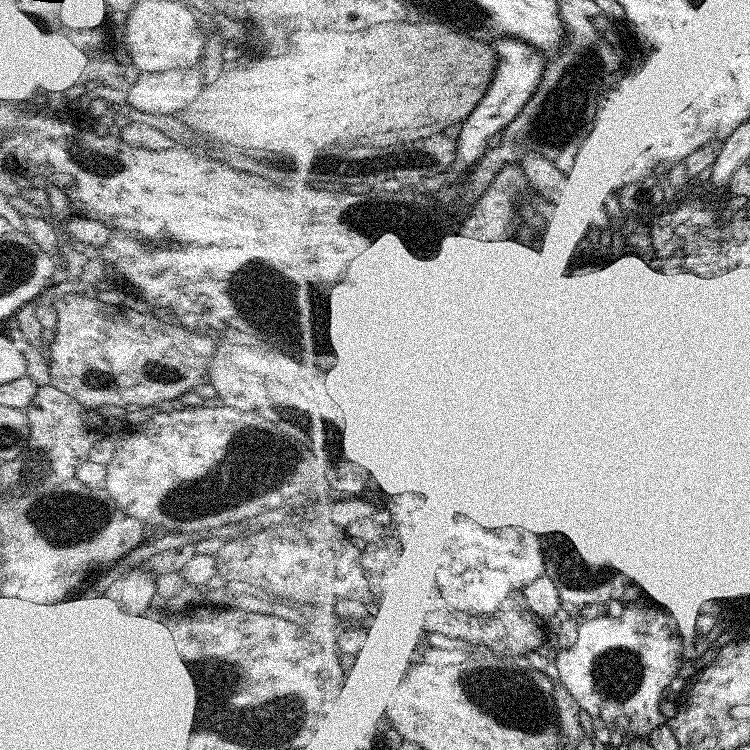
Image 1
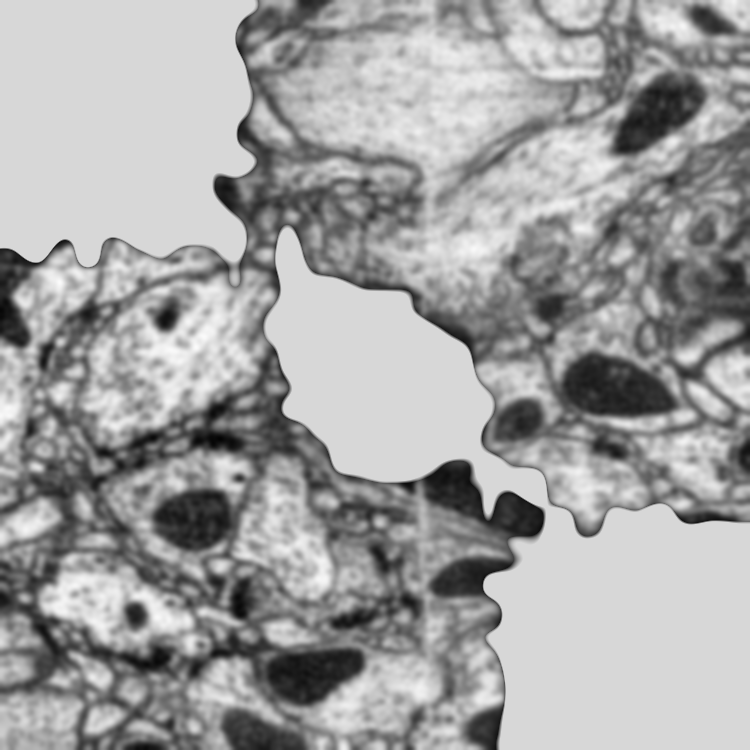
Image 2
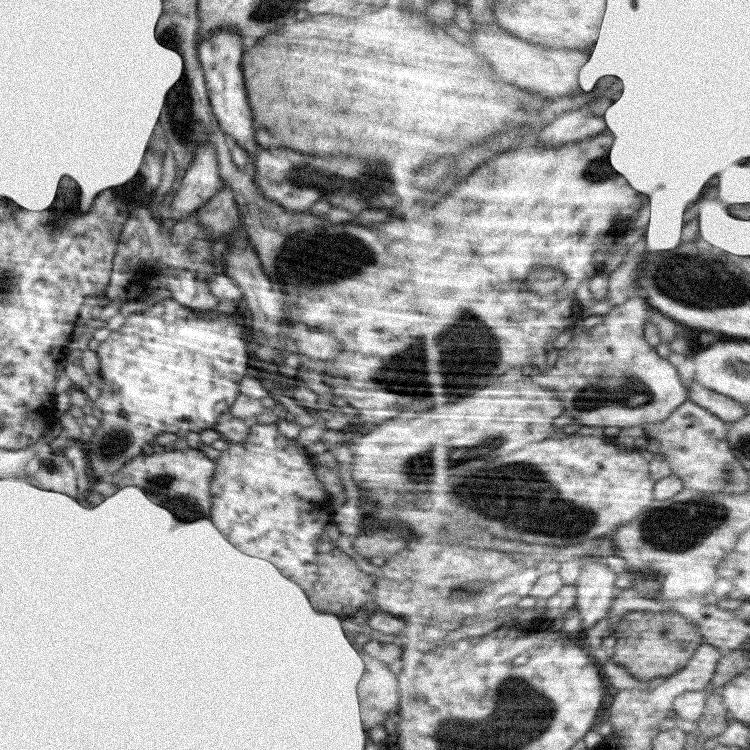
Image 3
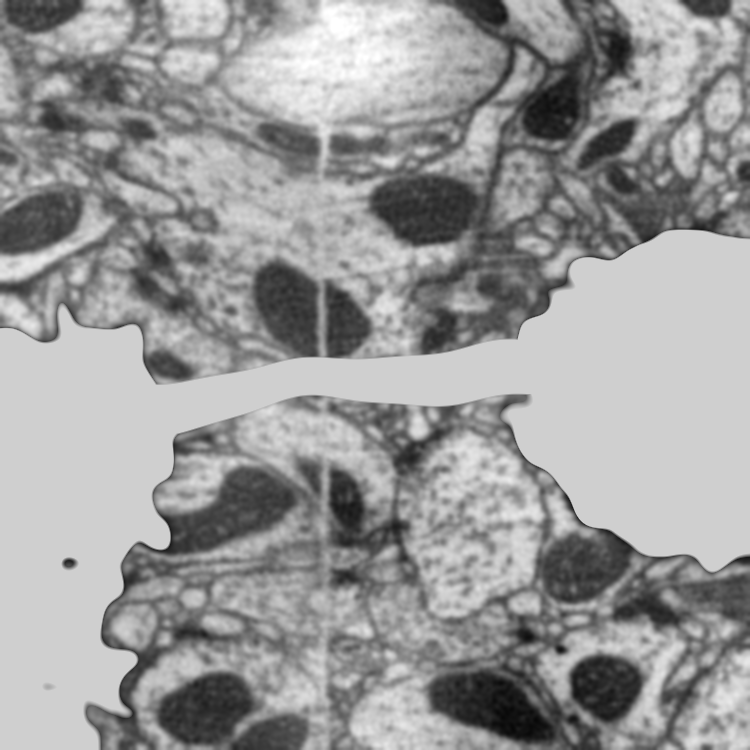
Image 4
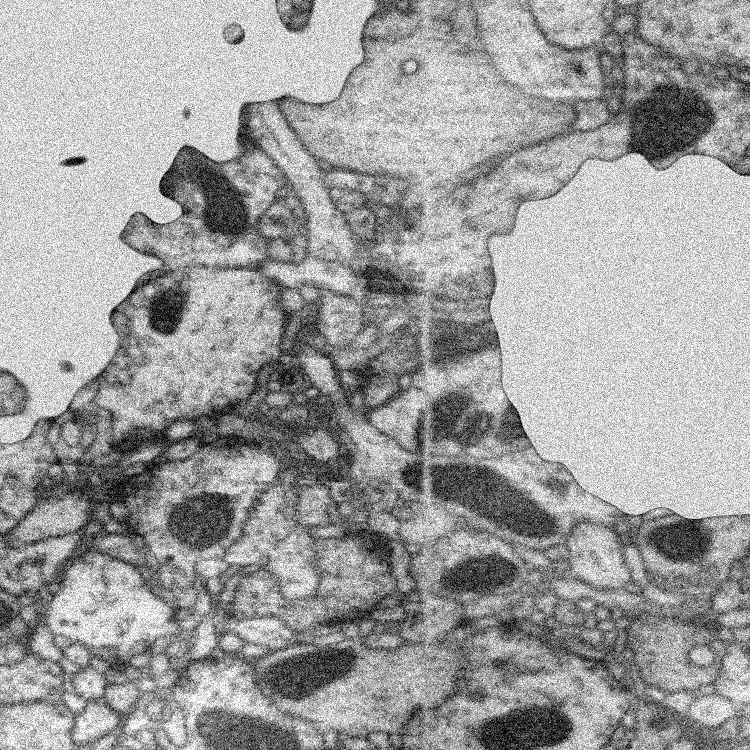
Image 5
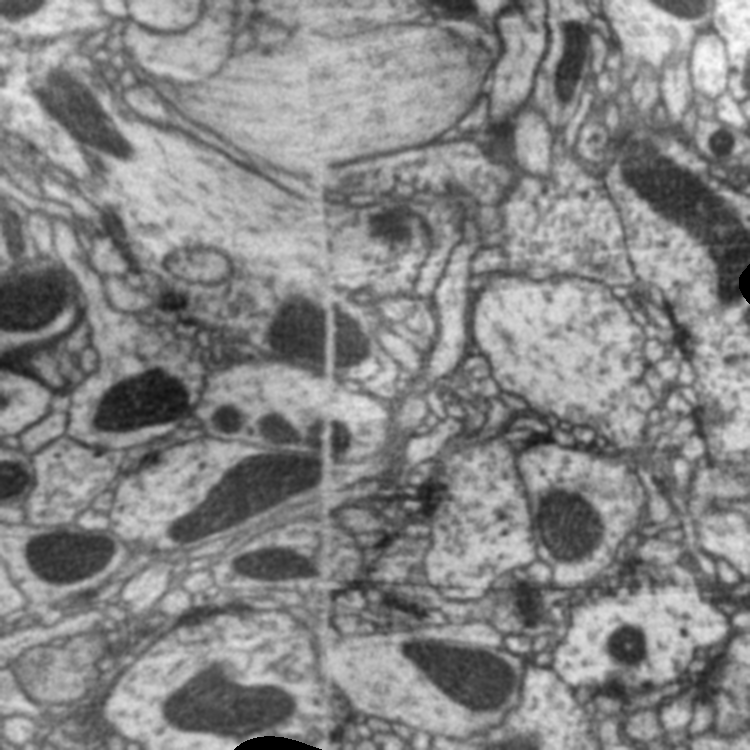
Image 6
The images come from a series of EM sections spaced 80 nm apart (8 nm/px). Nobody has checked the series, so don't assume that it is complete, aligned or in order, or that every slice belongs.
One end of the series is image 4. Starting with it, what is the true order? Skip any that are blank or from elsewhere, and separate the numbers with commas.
4, 1, 3, 6, 2, 5

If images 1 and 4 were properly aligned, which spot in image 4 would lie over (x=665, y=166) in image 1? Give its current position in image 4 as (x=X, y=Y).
(x=626, y=141)

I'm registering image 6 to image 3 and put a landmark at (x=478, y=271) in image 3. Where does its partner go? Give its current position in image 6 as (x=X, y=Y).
(x=268, y=244)

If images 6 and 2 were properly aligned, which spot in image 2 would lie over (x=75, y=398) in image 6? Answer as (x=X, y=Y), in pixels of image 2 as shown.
(x=675, y=371)

